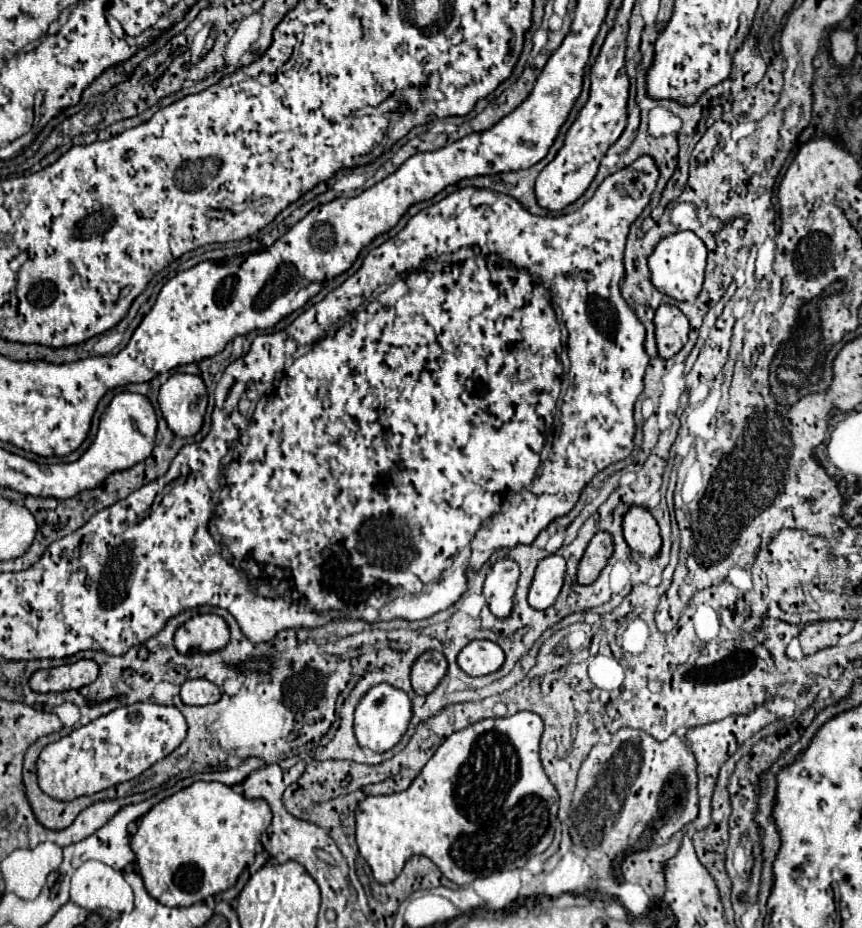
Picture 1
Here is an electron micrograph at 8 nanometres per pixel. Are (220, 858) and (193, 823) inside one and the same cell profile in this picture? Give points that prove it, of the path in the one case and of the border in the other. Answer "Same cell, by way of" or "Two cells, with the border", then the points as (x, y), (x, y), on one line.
Same cell, by way of (202, 846)

